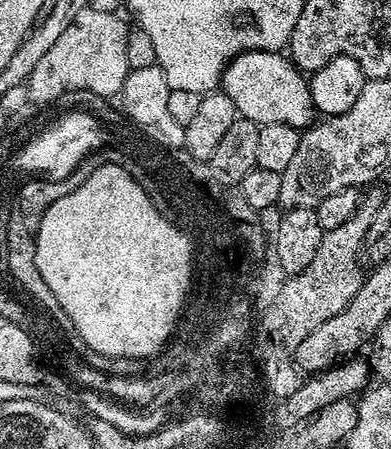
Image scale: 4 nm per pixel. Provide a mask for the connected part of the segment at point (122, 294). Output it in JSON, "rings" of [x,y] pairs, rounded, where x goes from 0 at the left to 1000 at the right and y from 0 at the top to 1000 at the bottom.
{"rings":[[[251,363],[243,388],[220,396],[220,403],[202,414],[202,423],[182,423],[182,432],[151,441],[151,450],[141,450],[115,470],[110,494],[95,514],[90,548],[90,592],[97,595],[110,624],[120,628],[120,637],[130,641],[130,653],[141,655],[143,670],[161,682],[161,693],[187,719],[197,744],[215,744],[217,764],[238,766],[240,780],[261,786],[299,786],[315,797],[402,784],[402,766],[422,757],[422,739],[432,739],[432,722],[442,722],[442,704],[453,704],[453,677],[463,677],[463,650],[473,650],[478,617],[483,617],[483,543],[473,543],[473,535],[463,535],[463,523],[442,517],[442,506],[422,499],[422,490],[402,490],[399,468],[381,463],[381,445],[361,437],[361,419],[350,419],[350,410],[330,401],[332,394],[335,388],[304,363]]]}

